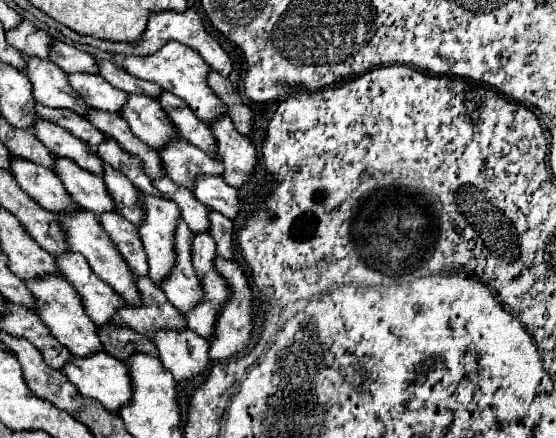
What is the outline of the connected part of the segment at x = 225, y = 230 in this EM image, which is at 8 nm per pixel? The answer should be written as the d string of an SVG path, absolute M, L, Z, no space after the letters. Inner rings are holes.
M210 211L210 229L208 233L216 241L216 253L222 259L232 259L234 257L234 223L220 215L218 211Z

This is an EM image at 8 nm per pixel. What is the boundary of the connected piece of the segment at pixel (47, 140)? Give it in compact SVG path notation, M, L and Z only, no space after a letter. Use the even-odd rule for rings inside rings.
M36 119L32 125L34 135L58 157L70 157L72 161L80 163L82 169L88 169L96 175L102 175L102 163L100 159L88 151L86 143L76 139L72 133L64 131L62 127L56 127L56 123L48 123L44 119Z

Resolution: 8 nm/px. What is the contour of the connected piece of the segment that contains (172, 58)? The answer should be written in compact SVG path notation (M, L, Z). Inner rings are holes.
M166 43L160 51L156 51L154 55L146 55L146 57L134 57L128 55L124 57L124 67L128 73L146 79L146 81L154 81L160 87L164 87L166 91L174 93L176 97L180 97L182 101L188 103L188 107L194 111L194 115L202 121L212 121L216 115L226 113L224 103L212 95L212 91L206 85L206 75L210 71L210 65L192 49L180 45L180 43Z

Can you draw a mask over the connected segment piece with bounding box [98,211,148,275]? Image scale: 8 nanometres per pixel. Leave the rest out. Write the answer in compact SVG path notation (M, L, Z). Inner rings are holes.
M106 211L104 215L98 215L98 221L100 221L100 227L112 239L112 243L116 245L118 253L122 255L122 259L126 261L130 271L134 275L146 275L148 263L146 263L144 247L140 245L138 229L114 211Z

